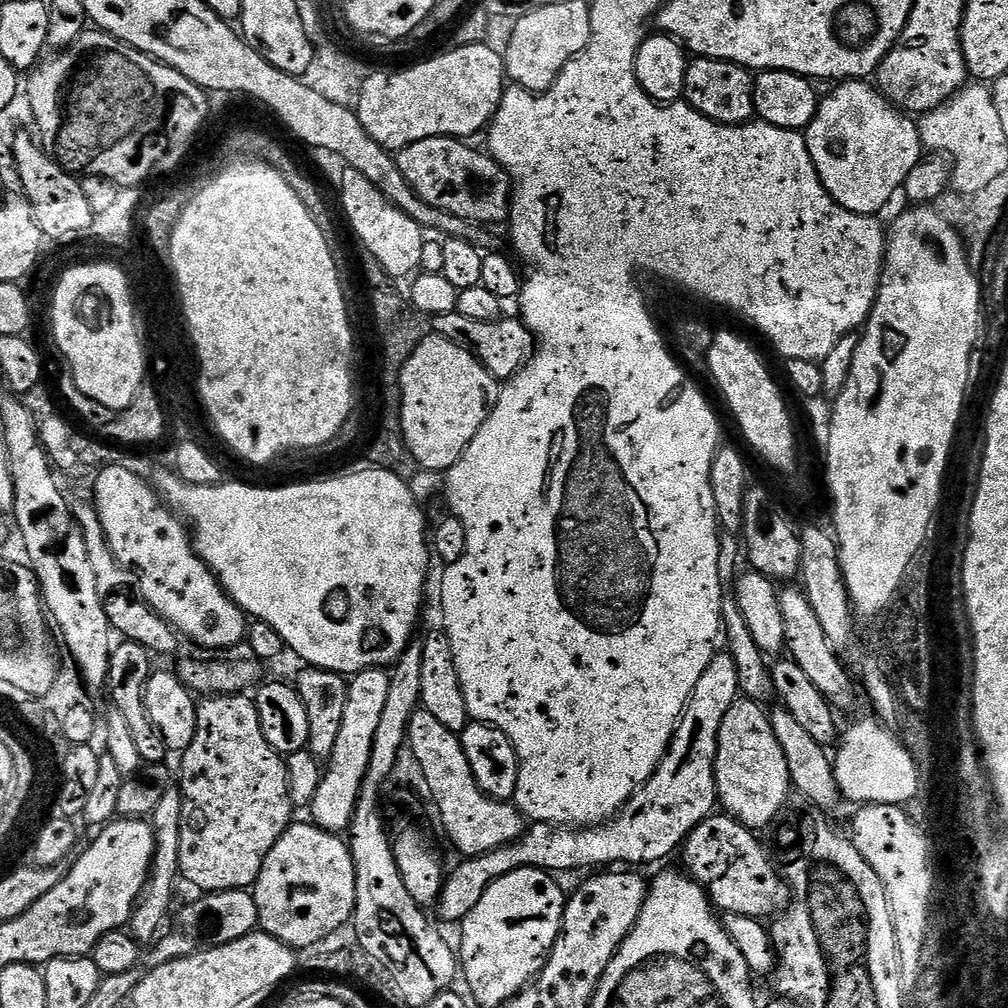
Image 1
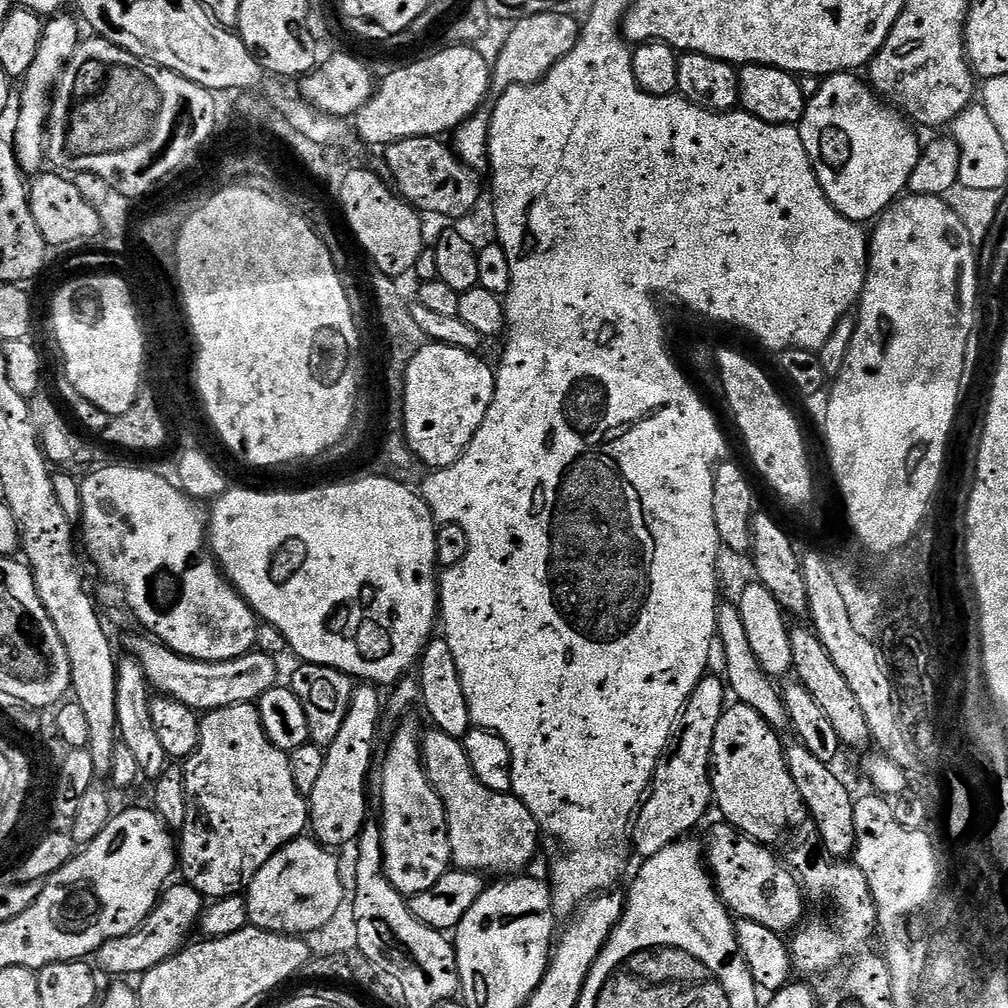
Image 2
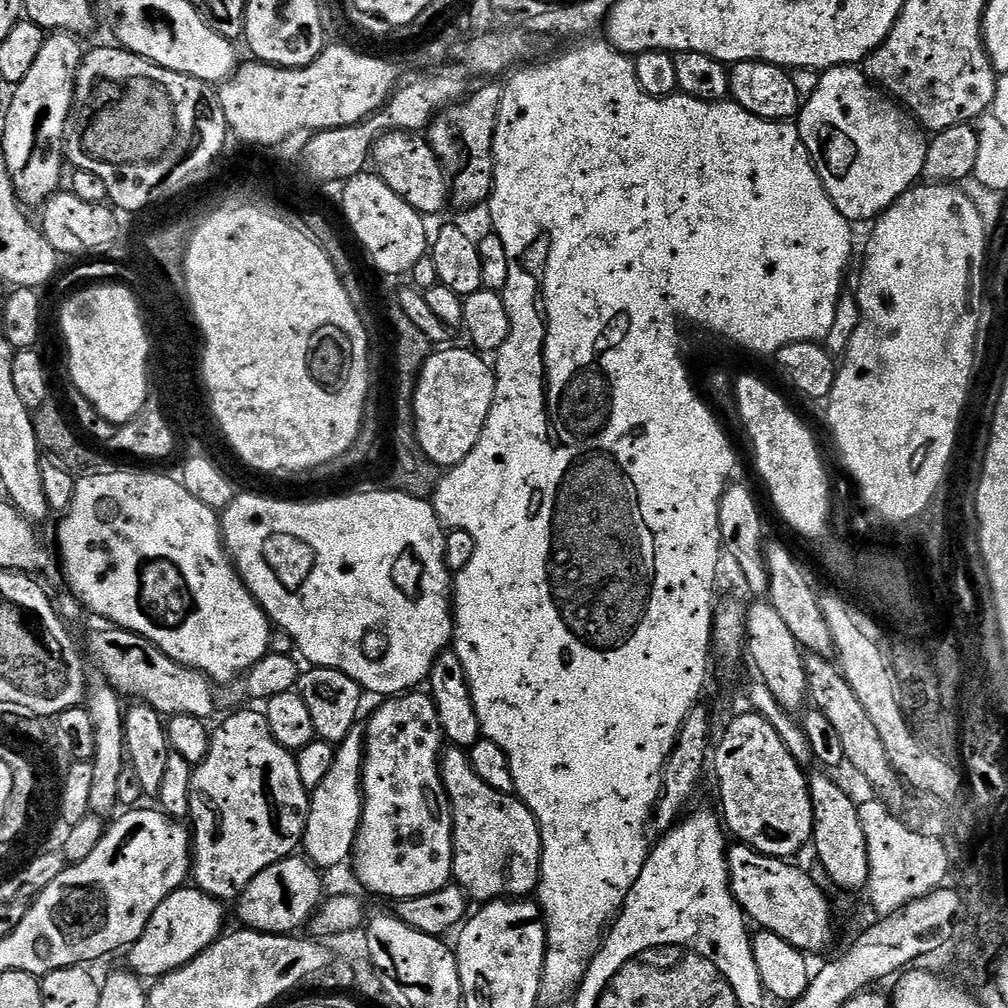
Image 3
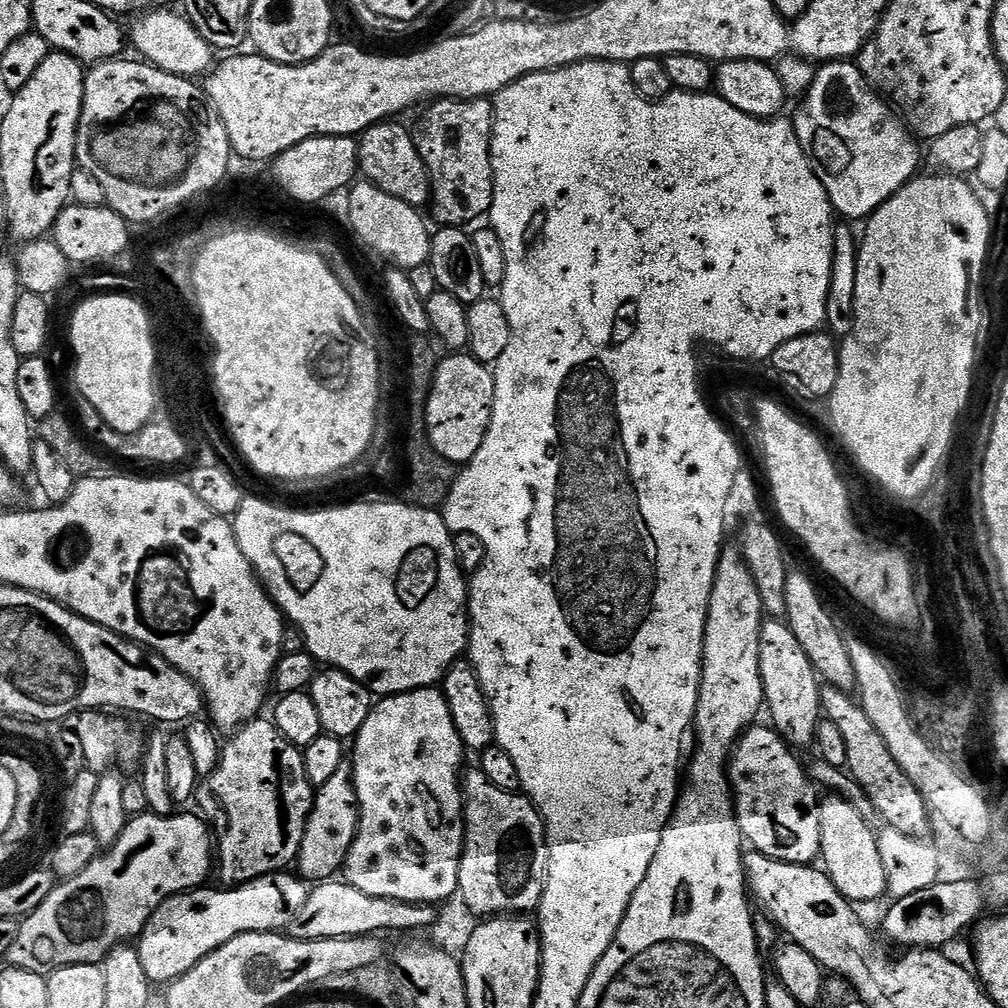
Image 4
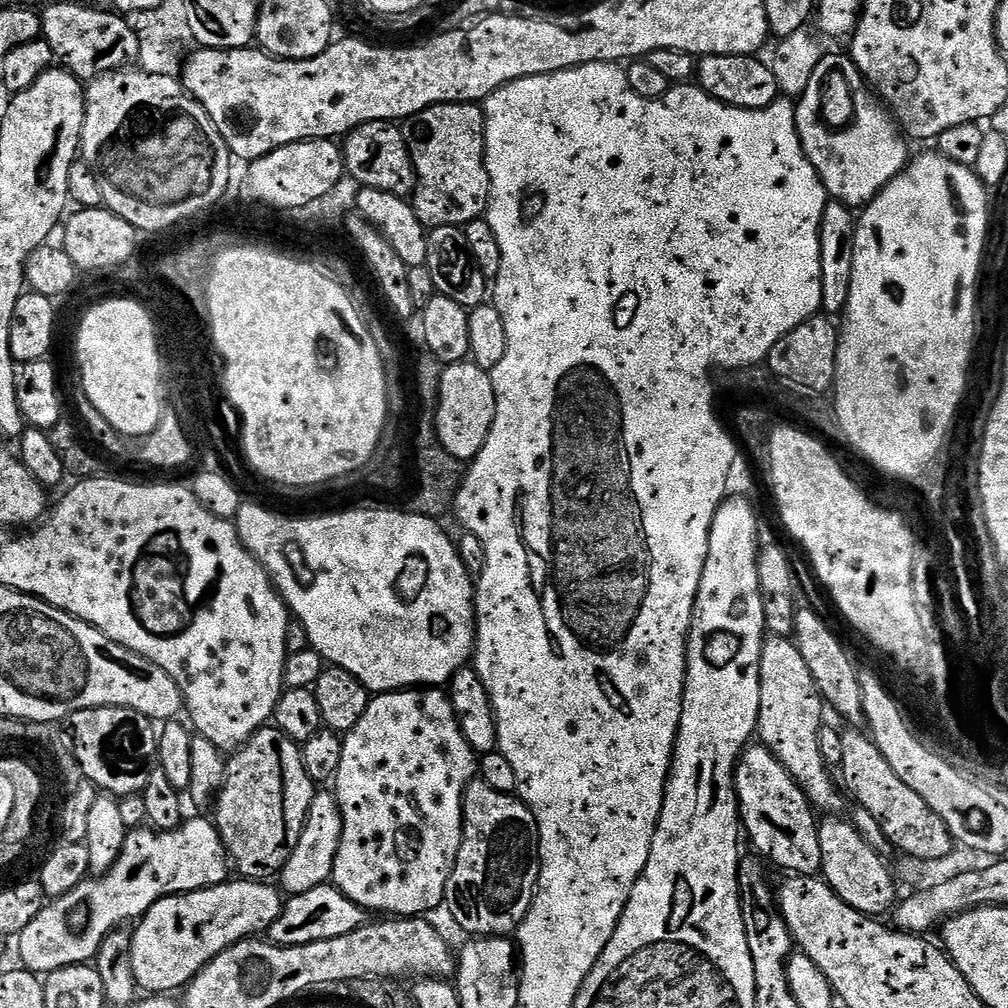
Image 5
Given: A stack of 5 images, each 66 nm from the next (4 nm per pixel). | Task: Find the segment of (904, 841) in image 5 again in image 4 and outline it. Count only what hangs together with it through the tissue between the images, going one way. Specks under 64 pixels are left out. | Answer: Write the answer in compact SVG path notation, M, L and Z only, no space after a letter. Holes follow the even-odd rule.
M831 686L821 687L820 706L823 715L834 722L834 726L838 726L842 733L842 739L846 742L846 771L861 784L871 804L871 811L877 812L885 820L883 823L887 827L901 831L904 835L927 837L930 832L929 806L918 789L906 778L906 774L902 774L902 766L898 766L898 762L894 762L894 758L886 750L882 734L874 730L874 722L870 722L863 706L849 693Z

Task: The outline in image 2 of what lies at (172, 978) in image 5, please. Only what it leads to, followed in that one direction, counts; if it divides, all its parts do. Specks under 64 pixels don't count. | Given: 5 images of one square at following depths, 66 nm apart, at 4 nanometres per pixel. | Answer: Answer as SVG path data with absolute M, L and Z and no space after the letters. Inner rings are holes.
M315 838L292 840L258 874L246 889L248 902L248 918L251 927L260 928L264 932L276 932L280 936L305 938L311 931L322 930L345 907L344 880L340 877L340 864L336 861L337 853L329 850ZM187 882L173 883L165 891L161 901L156 905L152 915L144 921L143 928L131 936L123 936L106 943L95 953L94 960L99 971L111 978L139 978L154 966L164 964L189 943L192 931L197 931L206 908L205 897L194 890ZM176 884L176 885L175 885ZM97 960L97 961L96 961ZM100 963L100 964L99 964ZM104 971L104 972L103 972Z

